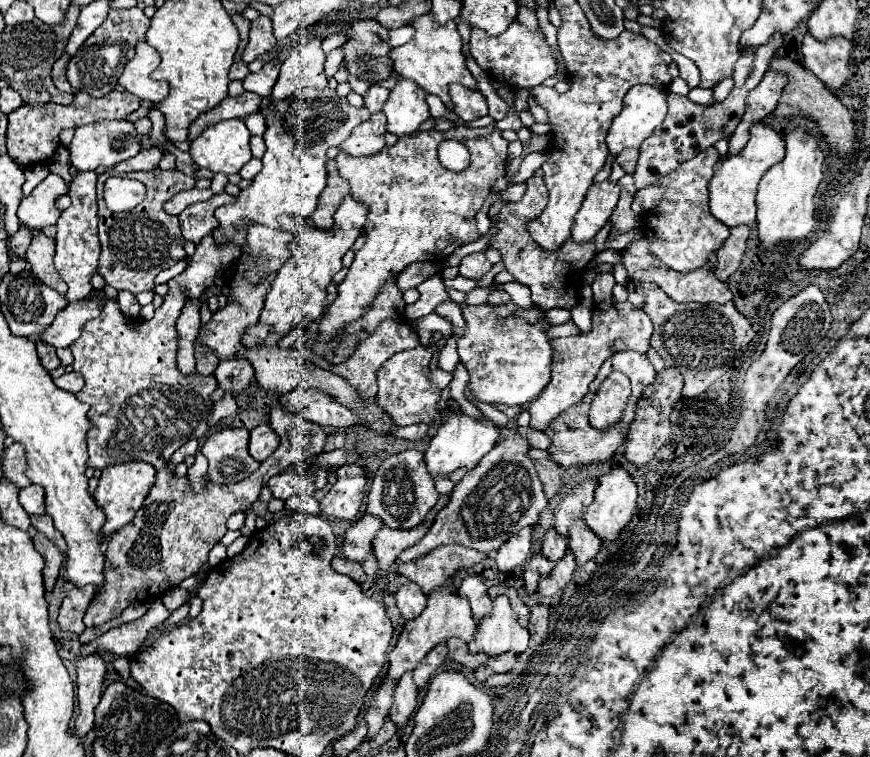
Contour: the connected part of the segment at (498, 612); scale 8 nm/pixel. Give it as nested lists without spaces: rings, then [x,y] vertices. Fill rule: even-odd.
[[[505,594],[493,600],[493,610],[479,622],[479,628],[469,642],[471,652],[485,652],[487,656],[513,650],[521,654],[527,650],[529,630],[517,622],[517,614]]]

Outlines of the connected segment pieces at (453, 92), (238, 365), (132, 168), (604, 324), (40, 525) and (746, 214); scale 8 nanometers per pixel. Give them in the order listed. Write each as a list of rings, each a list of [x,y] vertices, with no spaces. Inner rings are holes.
[[[451,84],[449,96],[451,96],[451,102],[453,102],[453,112],[463,122],[487,116],[487,100],[479,90],[463,88],[461,84]]]
[[[229,358],[229,360],[221,360],[217,370],[215,370],[215,378],[221,390],[231,392],[233,398],[239,398],[253,380],[253,368],[249,368],[249,364],[241,358]]]
[[[151,148],[151,150],[145,150],[145,152],[139,152],[139,154],[129,160],[125,160],[115,165],[114,169],[121,172],[136,172],[155,170],[159,160],[161,160],[163,152],[159,148]]]
[[[615,296],[599,302],[593,306],[593,324],[587,334],[579,334],[575,338],[555,338],[553,348],[555,348],[555,358],[553,358],[553,376],[551,382],[545,386],[545,390],[529,404],[529,414],[531,414],[531,428],[535,430],[545,430],[557,414],[567,410],[569,406],[577,404],[589,384],[595,380],[601,364],[609,360],[615,354],[615,342],[623,340],[629,350],[645,354],[649,348],[649,338],[653,334],[653,324],[649,322],[649,316],[635,308],[629,300],[627,302],[617,302]]]
[[[43,514],[43,516],[31,516],[31,526],[33,526],[35,530],[43,532],[43,534],[65,554],[67,544],[65,544],[65,540],[63,540],[63,534],[53,526],[51,516],[47,516],[47,514]]]
[[[757,124],[751,128],[751,136],[743,152],[735,156],[725,156],[715,164],[713,178],[709,180],[709,208],[711,214],[725,226],[733,228],[737,224],[755,224],[755,194],[757,184],[765,170],[781,162],[785,156],[783,136],[769,124]]]

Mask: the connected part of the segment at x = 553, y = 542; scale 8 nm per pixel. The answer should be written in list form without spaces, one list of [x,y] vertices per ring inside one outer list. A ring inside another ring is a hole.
[[[551,528],[543,538],[541,550],[555,564],[555,560],[559,560],[559,556],[563,556],[567,550],[567,538],[563,538],[559,532],[555,532],[555,528]]]

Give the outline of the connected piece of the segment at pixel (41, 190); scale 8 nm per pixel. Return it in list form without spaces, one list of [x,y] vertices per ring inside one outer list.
[[[49,173],[47,178],[29,194],[21,200],[17,216],[23,224],[31,226],[31,228],[45,228],[57,222],[61,210],[57,208],[55,200],[63,194],[67,194],[67,184],[61,176]]]

